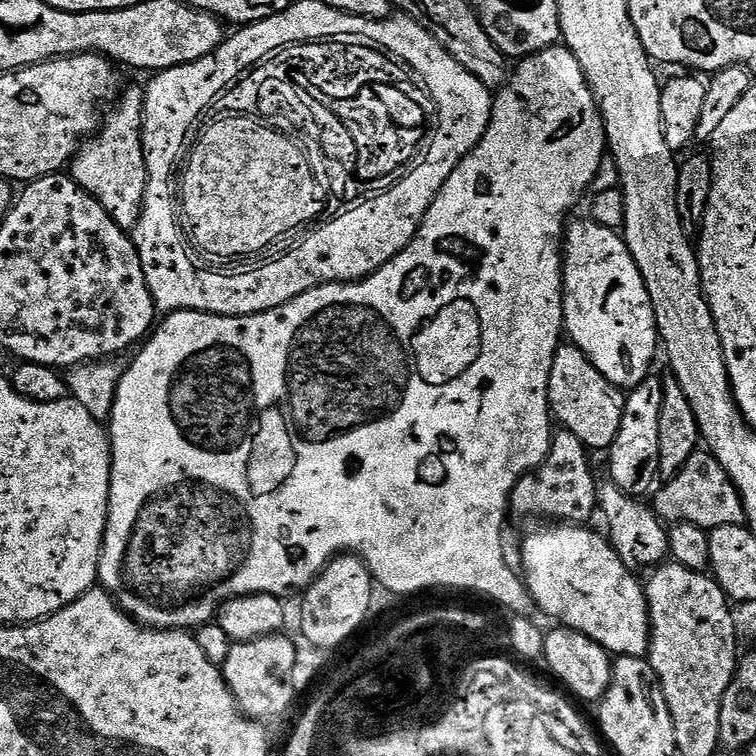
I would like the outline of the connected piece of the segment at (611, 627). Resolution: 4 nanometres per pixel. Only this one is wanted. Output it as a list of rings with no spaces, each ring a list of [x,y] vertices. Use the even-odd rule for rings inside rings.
[[[557,523],[555,526],[540,526],[537,532],[532,532],[524,540],[524,545],[520,548],[520,560],[524,563],[522,567],[522,579],[528,586],[528,592],[532,596],[532,603],[537,609],[541,608],[550,619],[556,620],[563,627],[573,628],[582,634],[586,634],[594,642],[598,642],[609,654],[616,656],[644,656],[648,650],[648,637],[650,629],[648,627],[648,600],[644,597],[644,589],[641,581],[636,581],[633,569],[627,568],[618,558],[618,554],[613,550],[603,535],[591,532],[588,526],[577,526],[575,524]]]

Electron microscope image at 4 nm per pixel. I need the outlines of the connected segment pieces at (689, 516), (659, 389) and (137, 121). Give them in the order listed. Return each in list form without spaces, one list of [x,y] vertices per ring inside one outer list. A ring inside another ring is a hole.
[[[697,450],[688,459],[686,466],[677,476],[671,477],[664,489],[661,487],[655,493],[654,507],[656,515],[669,525],[693,524],[705,530],[718,526],[734,526],[744,524],[744,507],[742,498],[726,470],[712,457],[707,450]],[[661,491],[661,492],[660,492]],[[660,492],[660,493],[659,493]]]
[[[656,374],[649,375],[648,379],[643,380],[639,386],[634,389],[631,389],[627,393],[626,399],[624,401],[624,417],[622,418],[622,426],[618,430],[618,438],[614,438],[610,451],[607,453],[608,456],[608,472],[610,475],[611,483],[616,484],[620,490],[626,493],[628,496],[634,496],[637,498],[647,497],[647,492],[651,493],[653,489],[657,487],[656,480],[660,476],[660,463],[658,462],[658,418],[662,415],[662,394],[664,393],[664,381]]]
[[[132,88],[124,96],[120,104],[120,112],[112,112],[103,117],[102,127],[91,138],[80,145],[80,151],[76,153],[75,160],[70,165],[70,175],[82,190],[86,190],[103,206],[106,214],[118,222],[118,226],[125,230],[136,227],[142,214],[144,195],[148,185],[148,171],[144,161],[144,147],[142,146],[142,122],[144,121],[144,88]]]

